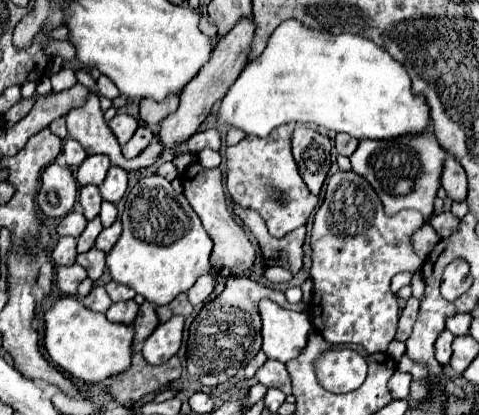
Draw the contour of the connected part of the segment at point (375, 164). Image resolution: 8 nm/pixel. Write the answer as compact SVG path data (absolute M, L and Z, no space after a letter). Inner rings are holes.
M425 131L417 135L397 137L395 141L361 139L357 151L349 159L351 159L353 171L365 177L373 185L375 193L385 205L385 215L391 217L403 209L417 209L425 219L429 219L433 213L433 201L437 197L437 189L441 187L441 169L443 169L445 157L447 153L437 145L437 139L433 137L433 133ZM401 149L409 149L413 157L395 157L397 151ZM391 161L395 161L395 167L389 167Z

